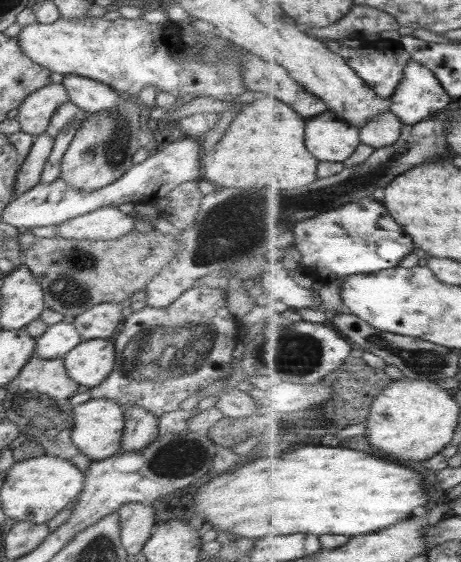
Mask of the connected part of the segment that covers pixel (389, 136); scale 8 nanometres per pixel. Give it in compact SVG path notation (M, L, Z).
M387 111L370 118L361 128L362 144L381 149L398 141L404 122L393 112Z

